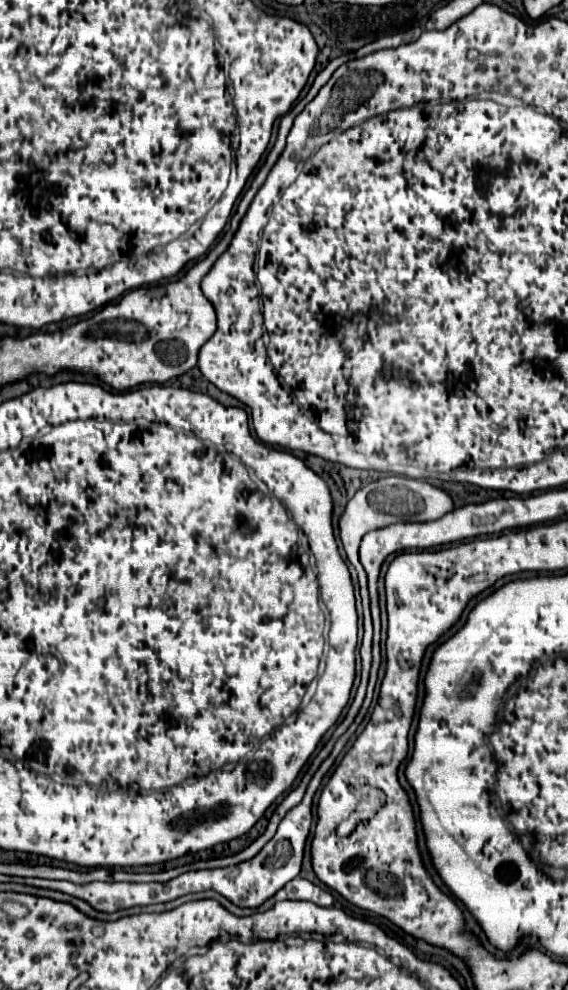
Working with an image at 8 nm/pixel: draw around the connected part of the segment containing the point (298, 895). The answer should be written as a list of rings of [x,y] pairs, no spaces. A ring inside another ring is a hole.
[[[294,878],[290,880],[290,884],[286,884],[286,888],[282,888],[282,892],[278,892],[278,896],[274,896],[274,900],[270,900],[266,906],[270,908],[274,902],[278,900],[308,900],[314,902],[318,906],[332,906],[332,894],[304,878]]]

